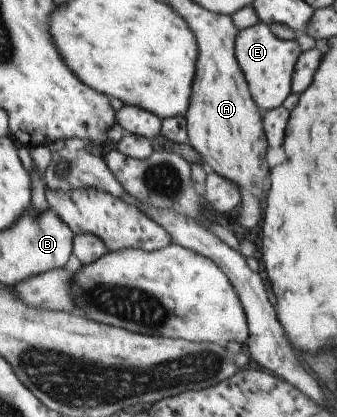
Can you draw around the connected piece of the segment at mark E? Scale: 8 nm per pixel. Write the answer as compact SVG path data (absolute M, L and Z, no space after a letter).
M257 23L237 32L233 40L233 56L237 59L239 70L245 78L245 84L257 108L261 110L277 108L289 96L293 64L297 62L299 54L299 46L295 40L275 38L266 24Z

